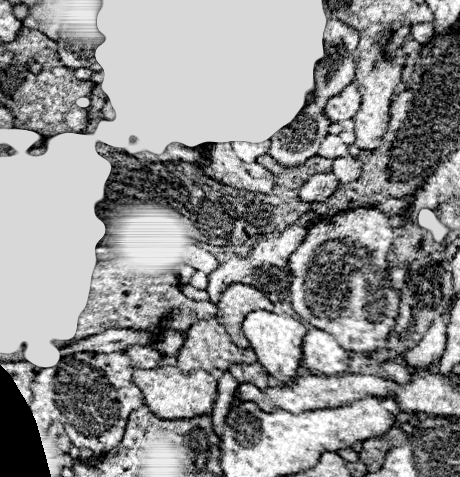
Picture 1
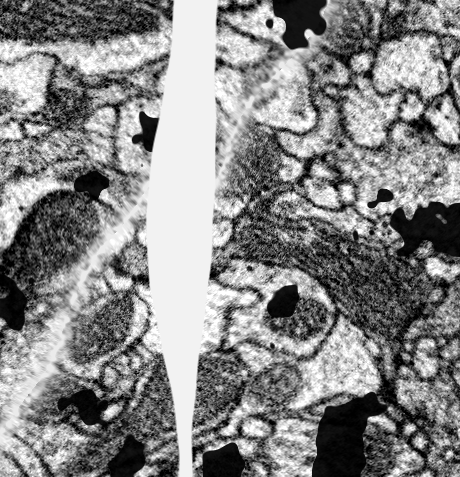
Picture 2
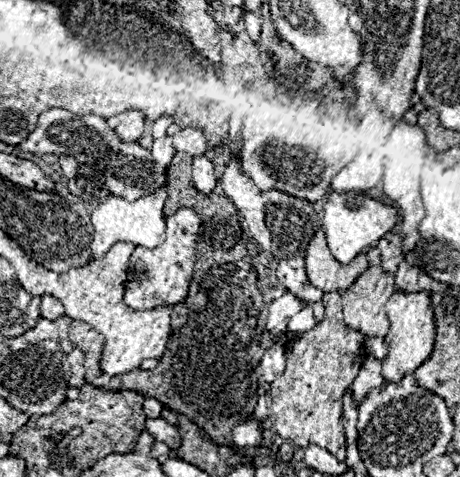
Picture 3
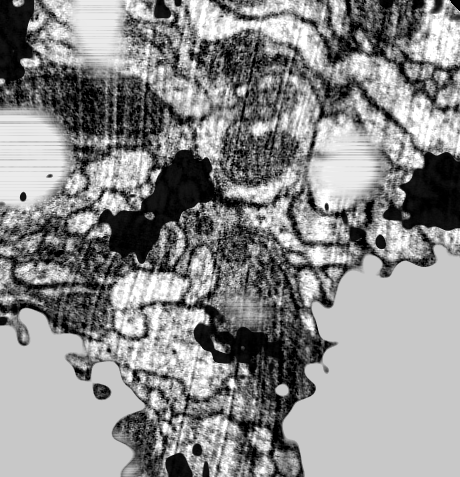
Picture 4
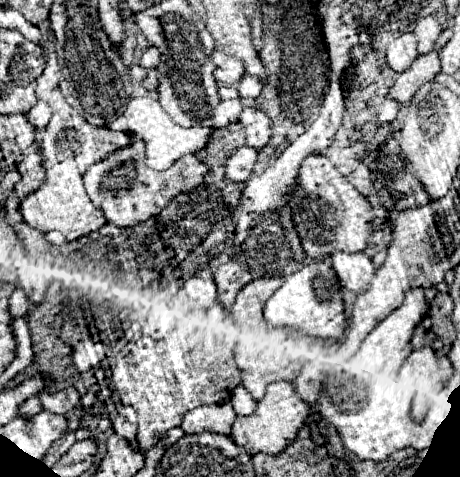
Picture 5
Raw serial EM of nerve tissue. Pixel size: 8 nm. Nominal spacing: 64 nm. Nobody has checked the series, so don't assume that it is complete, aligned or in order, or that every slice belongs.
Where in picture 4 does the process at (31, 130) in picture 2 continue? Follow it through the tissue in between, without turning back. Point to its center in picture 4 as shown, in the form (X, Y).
(139, 11)

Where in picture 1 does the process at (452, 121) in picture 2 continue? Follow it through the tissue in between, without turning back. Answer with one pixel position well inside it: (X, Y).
(144, 357)

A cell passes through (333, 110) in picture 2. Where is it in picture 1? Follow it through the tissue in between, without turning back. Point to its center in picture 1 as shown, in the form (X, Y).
(234, 303)

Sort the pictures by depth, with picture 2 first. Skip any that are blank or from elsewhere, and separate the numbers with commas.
2, 5, 3, 1, 4

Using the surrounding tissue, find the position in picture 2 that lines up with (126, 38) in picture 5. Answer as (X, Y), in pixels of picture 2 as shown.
(118, 385)

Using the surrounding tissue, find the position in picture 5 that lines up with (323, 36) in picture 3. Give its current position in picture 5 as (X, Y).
(431, 158)

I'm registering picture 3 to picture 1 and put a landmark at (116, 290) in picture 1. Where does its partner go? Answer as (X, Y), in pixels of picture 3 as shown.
(301, 393)

